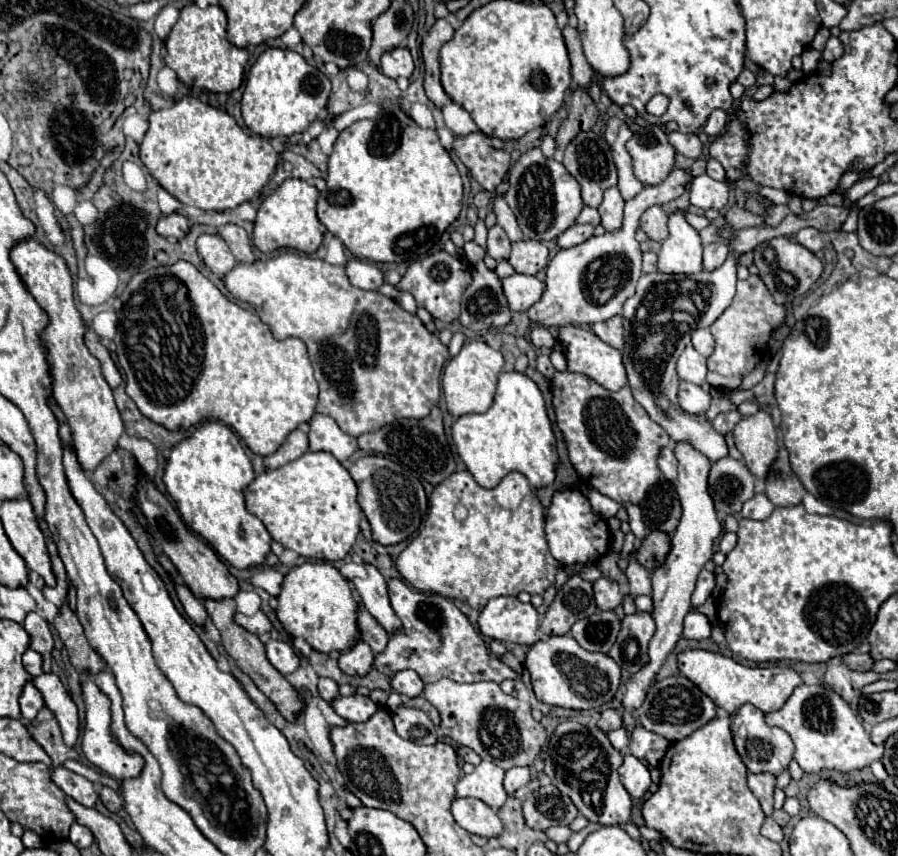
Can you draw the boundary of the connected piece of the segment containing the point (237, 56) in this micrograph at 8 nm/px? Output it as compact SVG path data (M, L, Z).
M187 4L181 10L177 24L171 28L167 38L165 64L175 70L185 86L207 88L211 92L233 92L241 86L245 68L249 62L249 52L237 48L227 40L227 18L219 6L199 8L197 4Z

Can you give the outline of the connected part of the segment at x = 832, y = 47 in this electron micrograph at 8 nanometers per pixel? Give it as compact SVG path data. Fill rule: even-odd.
M831 36L831 38L827 40L825 50L823 50L823 60L833 62L833 60L837 60L837 58L841 58L841 56L843 56L843 44L841 44L841 40L835 38L835 36Z

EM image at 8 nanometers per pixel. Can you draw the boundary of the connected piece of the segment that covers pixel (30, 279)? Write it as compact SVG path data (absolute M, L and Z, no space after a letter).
M25 238L17 242L11 248L9 258L29 294L49 316L49 324L41 332L41 340L47 348L47 364L53 380L53 398L65 412L71 426L79 466L85 472L91 472L107 454L117 448L117 440L123 432L123 420L115 406L111 388L101 376L99 360L91 356L83 342L85 322L73 302L73 282L69 268L59 254L47 250L43 244L37 242L37 238Z

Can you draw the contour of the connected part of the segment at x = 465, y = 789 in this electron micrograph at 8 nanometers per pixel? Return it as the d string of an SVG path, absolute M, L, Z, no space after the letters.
M481 762L471 774L465 774L459 780L457 796L477 798L483 800L489 808L499 810L507 800L507 792L503 788L503 774L505 770L501 770L493 762Z

